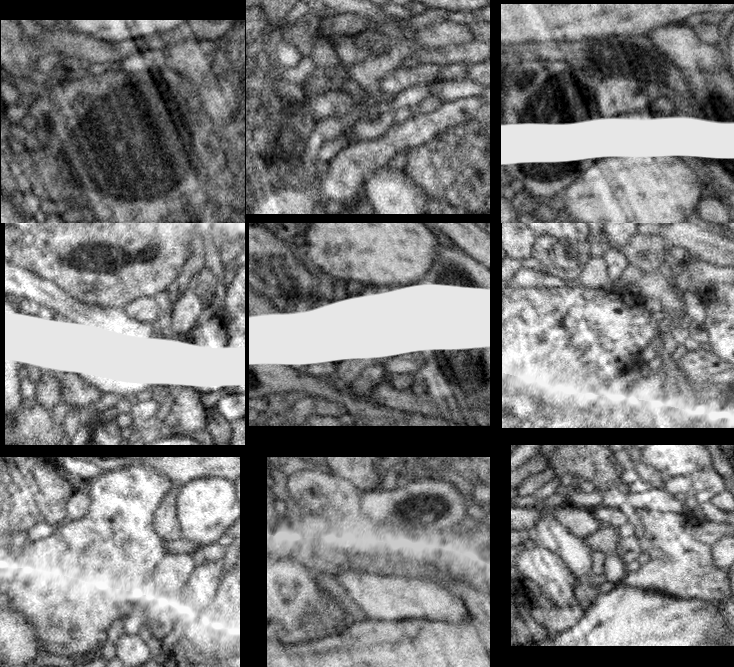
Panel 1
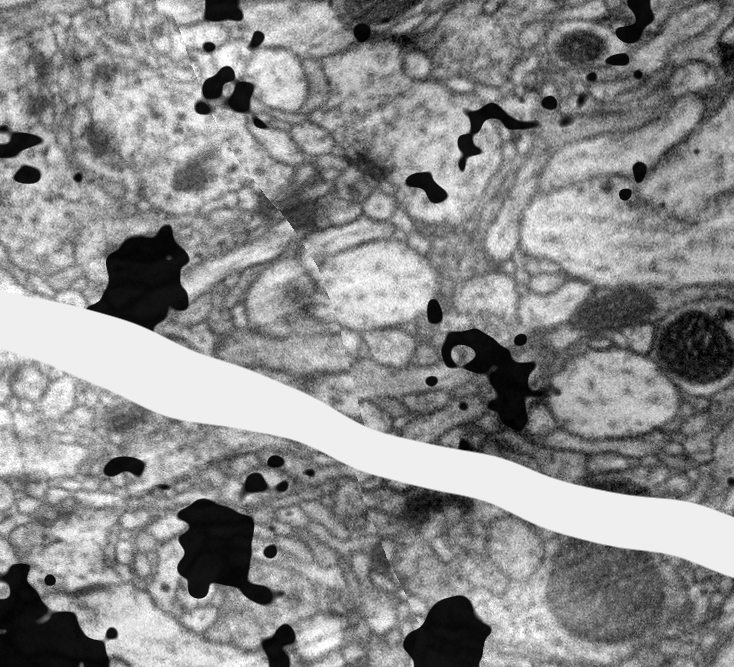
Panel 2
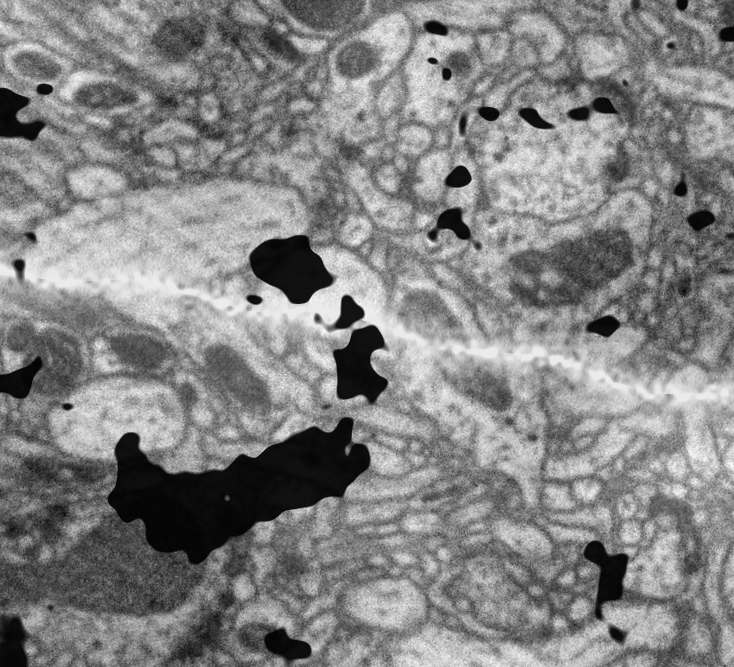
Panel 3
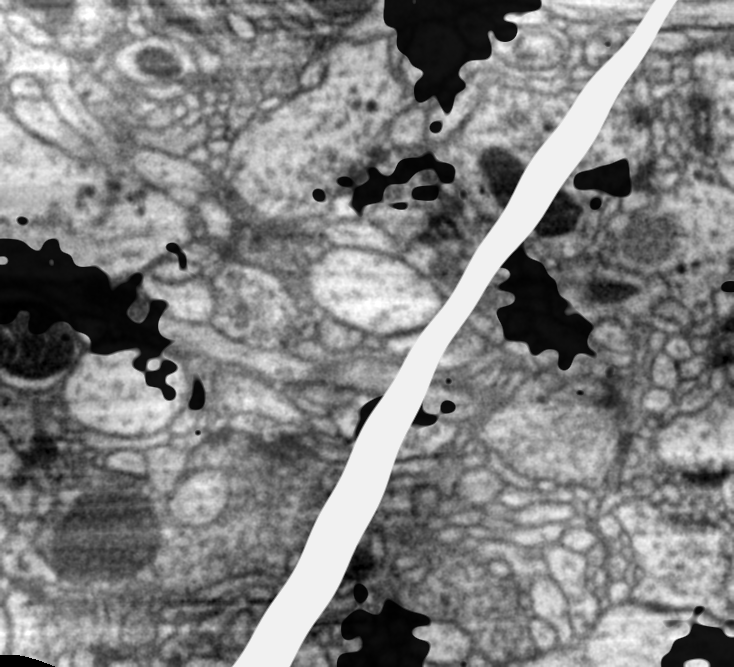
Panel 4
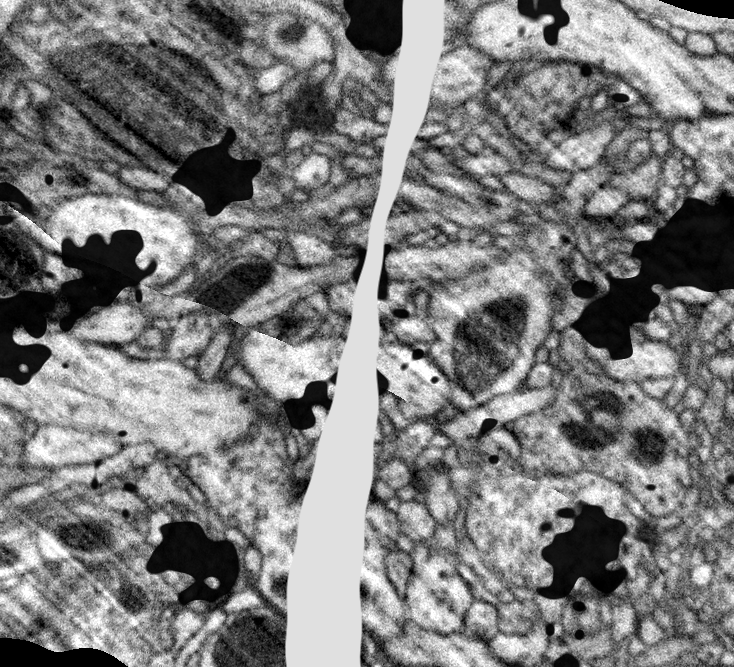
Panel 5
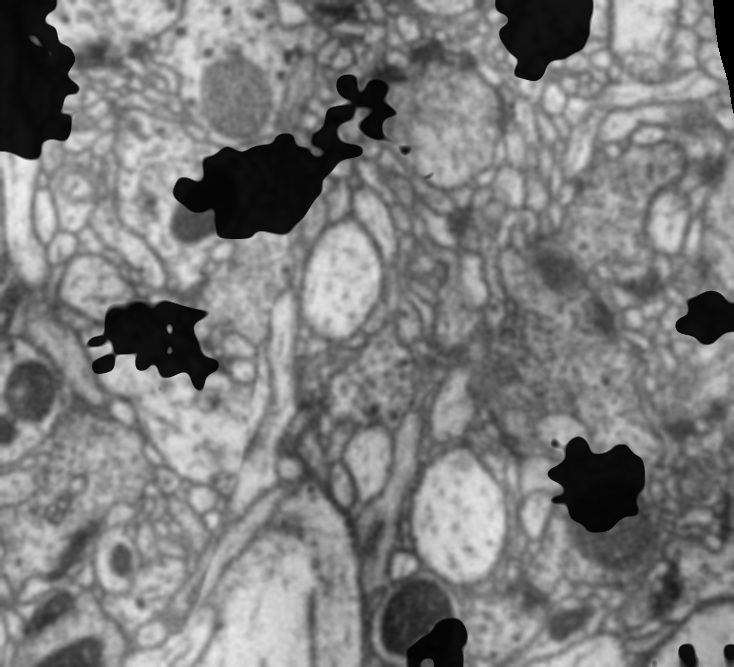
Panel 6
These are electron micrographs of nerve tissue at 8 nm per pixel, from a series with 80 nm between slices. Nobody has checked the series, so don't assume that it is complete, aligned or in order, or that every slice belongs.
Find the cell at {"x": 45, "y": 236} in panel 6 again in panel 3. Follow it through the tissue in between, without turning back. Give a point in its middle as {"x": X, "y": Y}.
{"x": 538, "y": 27}

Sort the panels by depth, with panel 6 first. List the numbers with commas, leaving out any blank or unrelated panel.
6, 4, 2, 1, 5, 3

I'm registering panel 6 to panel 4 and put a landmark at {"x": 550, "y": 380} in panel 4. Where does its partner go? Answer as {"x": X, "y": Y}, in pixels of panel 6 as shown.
{"x": 397, "y": 137}

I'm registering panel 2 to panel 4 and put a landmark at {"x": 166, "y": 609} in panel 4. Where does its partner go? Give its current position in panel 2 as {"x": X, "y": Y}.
{"x": 540, "y": 664}

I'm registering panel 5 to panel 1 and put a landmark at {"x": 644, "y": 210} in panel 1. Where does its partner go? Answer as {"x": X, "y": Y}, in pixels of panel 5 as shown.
{"x": 146, "y": 224}

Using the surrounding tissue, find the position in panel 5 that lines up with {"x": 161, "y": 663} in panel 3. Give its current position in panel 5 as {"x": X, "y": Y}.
{"x": 178, "y": 0}

